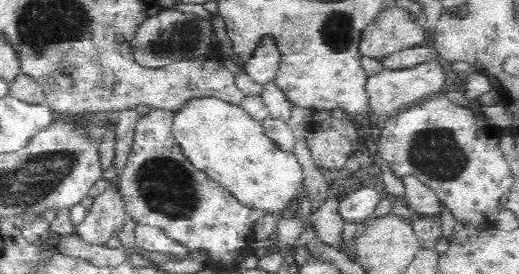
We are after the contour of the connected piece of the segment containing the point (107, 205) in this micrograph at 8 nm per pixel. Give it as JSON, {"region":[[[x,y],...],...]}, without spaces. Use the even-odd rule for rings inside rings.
{"region":[[[114,181],[99,196],[93,198],[92,207],[86,217],[75,227],[75,233],[87,243],[105,245],[126,224],[125,205]]]}

